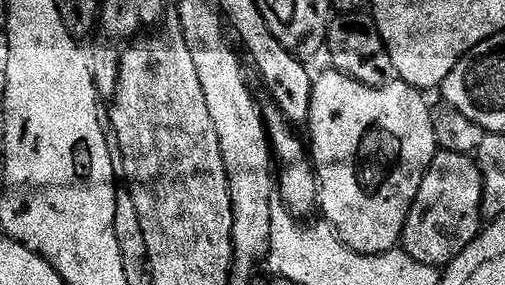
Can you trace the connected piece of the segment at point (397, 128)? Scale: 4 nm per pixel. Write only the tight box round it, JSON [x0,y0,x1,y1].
[306,68,438,255]

